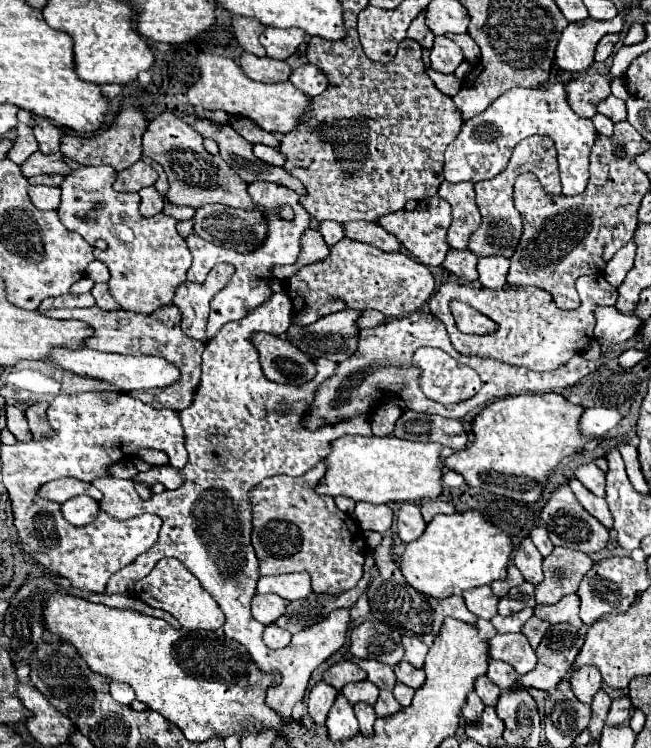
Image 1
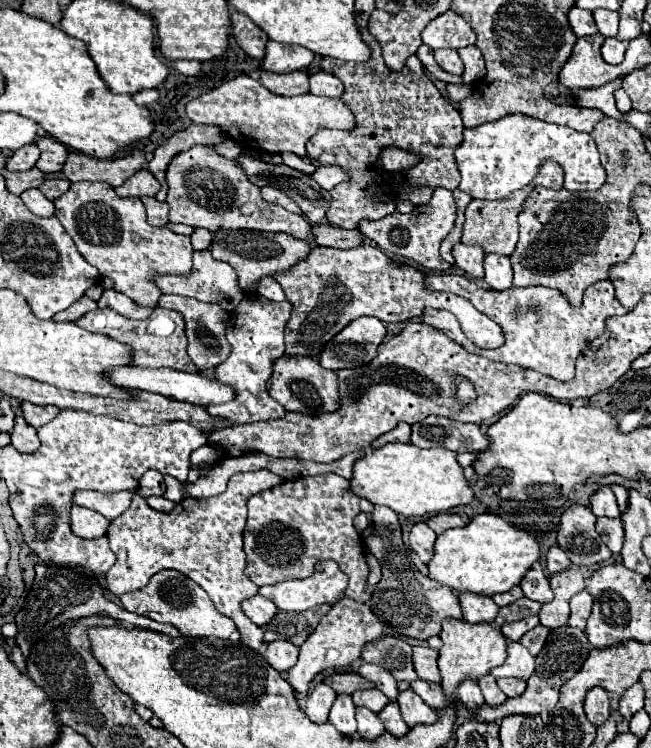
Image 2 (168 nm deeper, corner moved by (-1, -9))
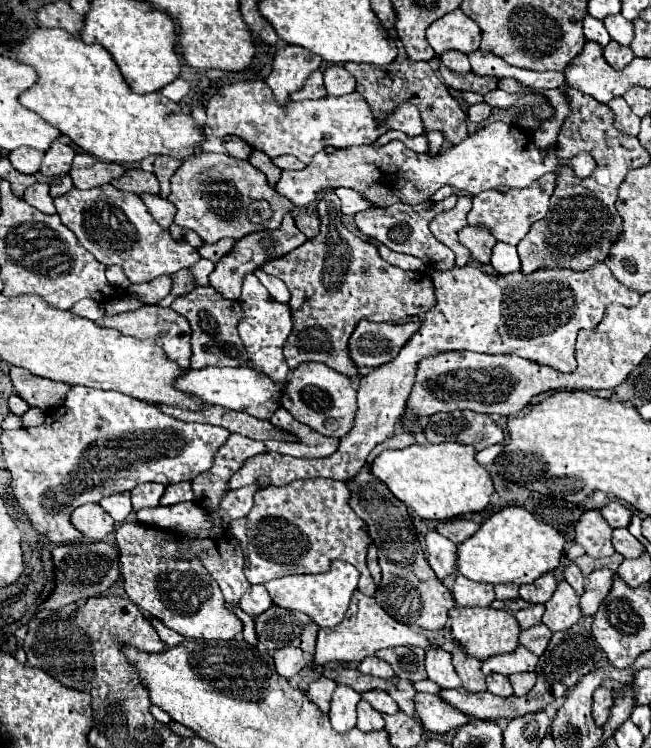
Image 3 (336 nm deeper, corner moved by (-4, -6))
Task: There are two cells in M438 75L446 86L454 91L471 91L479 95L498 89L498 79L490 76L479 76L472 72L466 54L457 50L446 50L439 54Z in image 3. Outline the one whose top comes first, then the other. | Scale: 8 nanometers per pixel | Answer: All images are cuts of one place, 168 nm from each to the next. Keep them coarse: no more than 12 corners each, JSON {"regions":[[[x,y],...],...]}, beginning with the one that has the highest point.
{"regions":[[[446,50],[438,59],[448,70],[468,74],[472,72],[466,54]],[[439,63],[438,75],[454,91],[479,95],[498,89],[498,79],[460,74]]]}

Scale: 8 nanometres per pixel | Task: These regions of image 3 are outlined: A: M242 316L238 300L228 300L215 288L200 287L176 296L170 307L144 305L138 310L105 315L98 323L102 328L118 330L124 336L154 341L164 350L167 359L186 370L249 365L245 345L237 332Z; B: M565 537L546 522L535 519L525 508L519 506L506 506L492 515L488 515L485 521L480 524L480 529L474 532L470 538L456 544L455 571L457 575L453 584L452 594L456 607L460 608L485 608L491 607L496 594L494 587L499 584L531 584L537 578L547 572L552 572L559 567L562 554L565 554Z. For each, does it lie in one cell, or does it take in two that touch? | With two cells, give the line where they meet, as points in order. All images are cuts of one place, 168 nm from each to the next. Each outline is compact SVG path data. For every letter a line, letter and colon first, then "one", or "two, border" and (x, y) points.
A: two, border (170, 307), (178, 311), (189, 324), (190, 367)
B: two, border (457, 575), (462, 574), (475, 581), (490, 583), (493, 587)

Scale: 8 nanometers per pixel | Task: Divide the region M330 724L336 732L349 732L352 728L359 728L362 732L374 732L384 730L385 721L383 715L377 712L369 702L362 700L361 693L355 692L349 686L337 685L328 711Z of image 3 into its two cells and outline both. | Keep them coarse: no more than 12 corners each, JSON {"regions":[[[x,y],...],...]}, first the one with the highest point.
{"regions":[[[337,685],[328,717],[336,732],[356,728],[361,693]],[[369,702],[356,706],[356,727],[362,732],[384,730],[383,715]]]}

